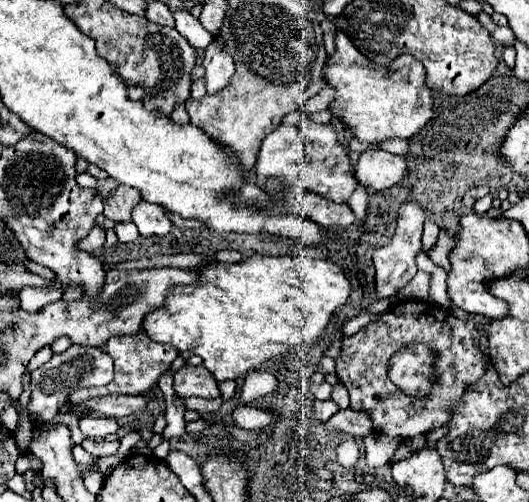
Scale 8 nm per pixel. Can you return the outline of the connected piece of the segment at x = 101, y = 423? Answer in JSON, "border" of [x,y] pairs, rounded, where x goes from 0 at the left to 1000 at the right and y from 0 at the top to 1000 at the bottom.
{"border":[[[157,831],[149,839],[149,855],[157,859],[161,871],[202,871],[210,863],[221,863],[225,847],[217,835],[202,835],[202,831]]]}

